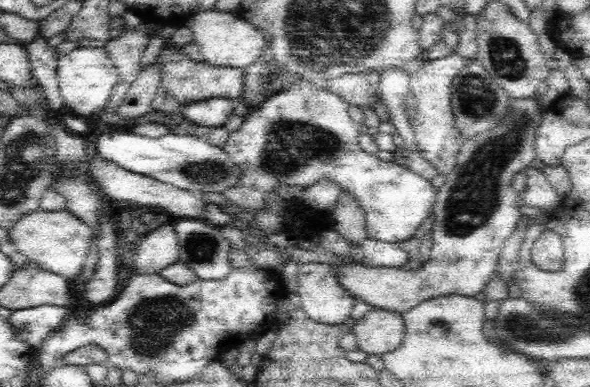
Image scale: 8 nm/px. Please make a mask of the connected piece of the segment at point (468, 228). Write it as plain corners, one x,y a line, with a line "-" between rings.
536,95
524,99
513,99
507,109
507,114
504,114
503,118
500,118
499,122
491,130
483,131
482,134
475,135
473,138
463,141
452,173
445,176
445,182
440,188
437,188
436,202
433,207
433,228
431,229
433,244
430,249
429,259
426,263
402,268
368,267
360,263
341,266
334,266
332,264
331,267
333,267
333,271
335,271
338,283
341,283
341,286
357,301
364,301
364,303
371,305
372,309
378,308
381,310
393,311
398,314
403,314
405,311
415,308
419,303
425,302
427,299
452,294
472,297
477,293
482,292
486,283
488,283
494,273
496,273
503,245
507,242
508,236
515,230
518,220
522,216
520,214
520,207
518,207
519,193
512,187
512,179
514,179
514,176
519,174
520,171
525,171
530,163
532,163
532,159
534,159
534,137
538,127
540,127
540,123
542,123
542,115
544,115
547,110
548,108
542,105
539,97

